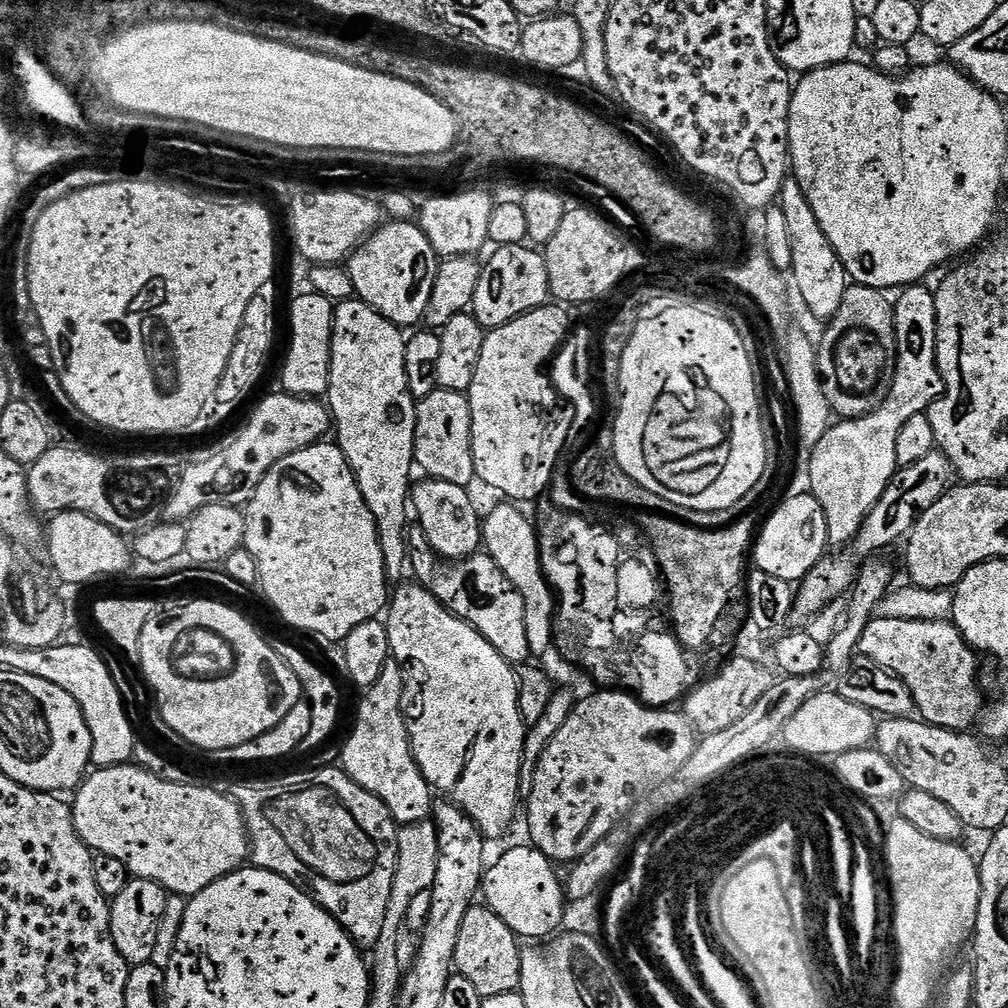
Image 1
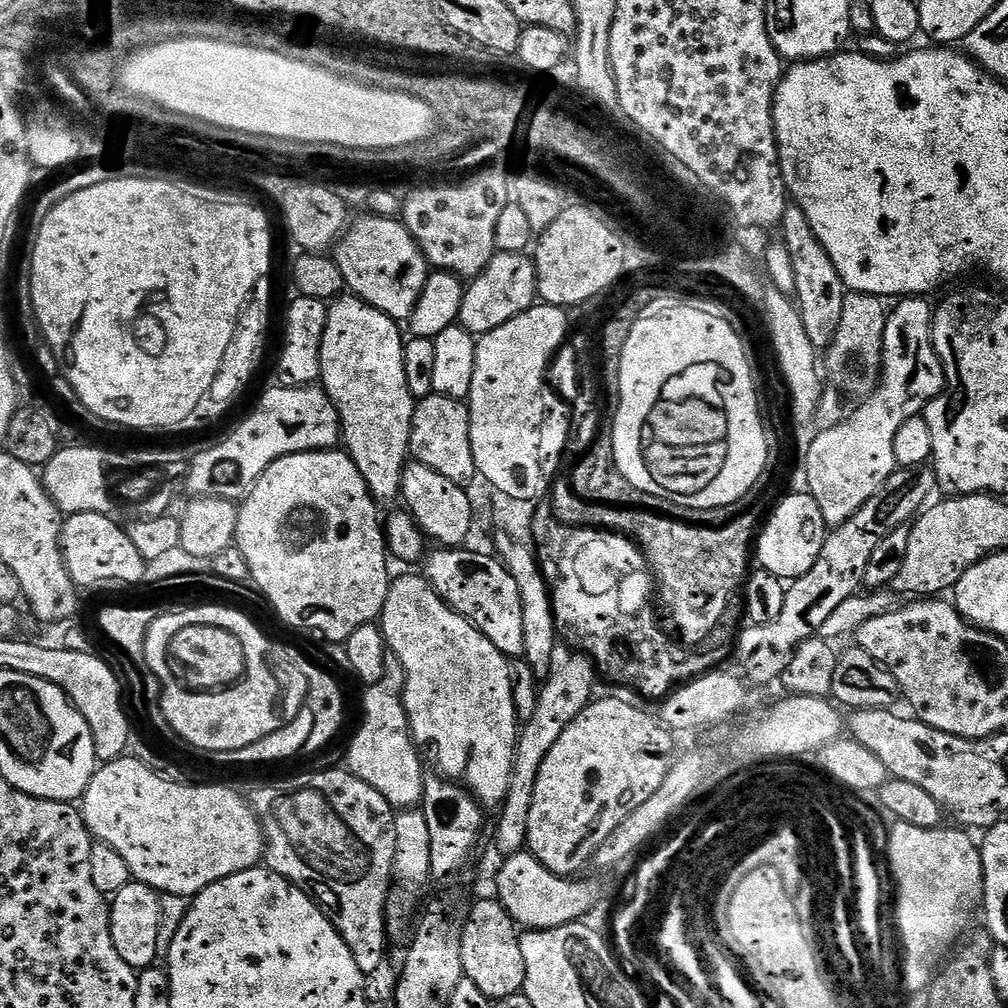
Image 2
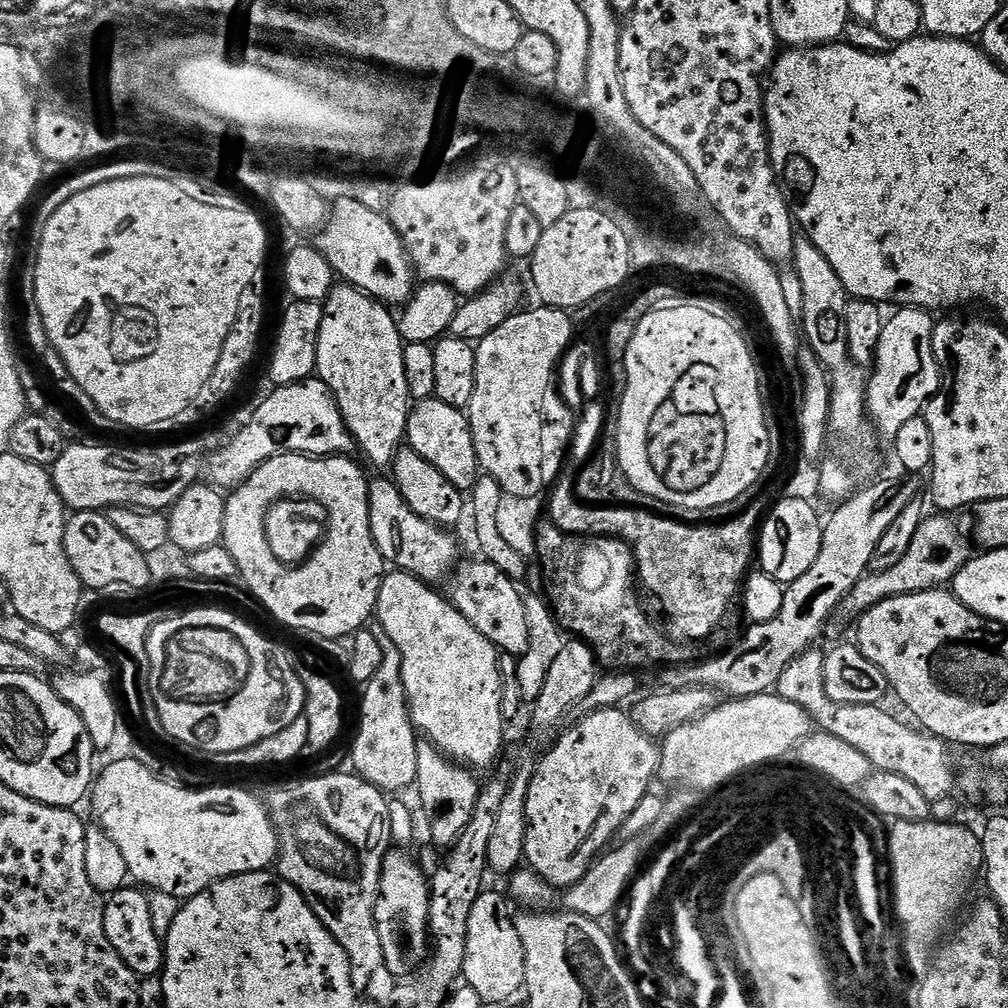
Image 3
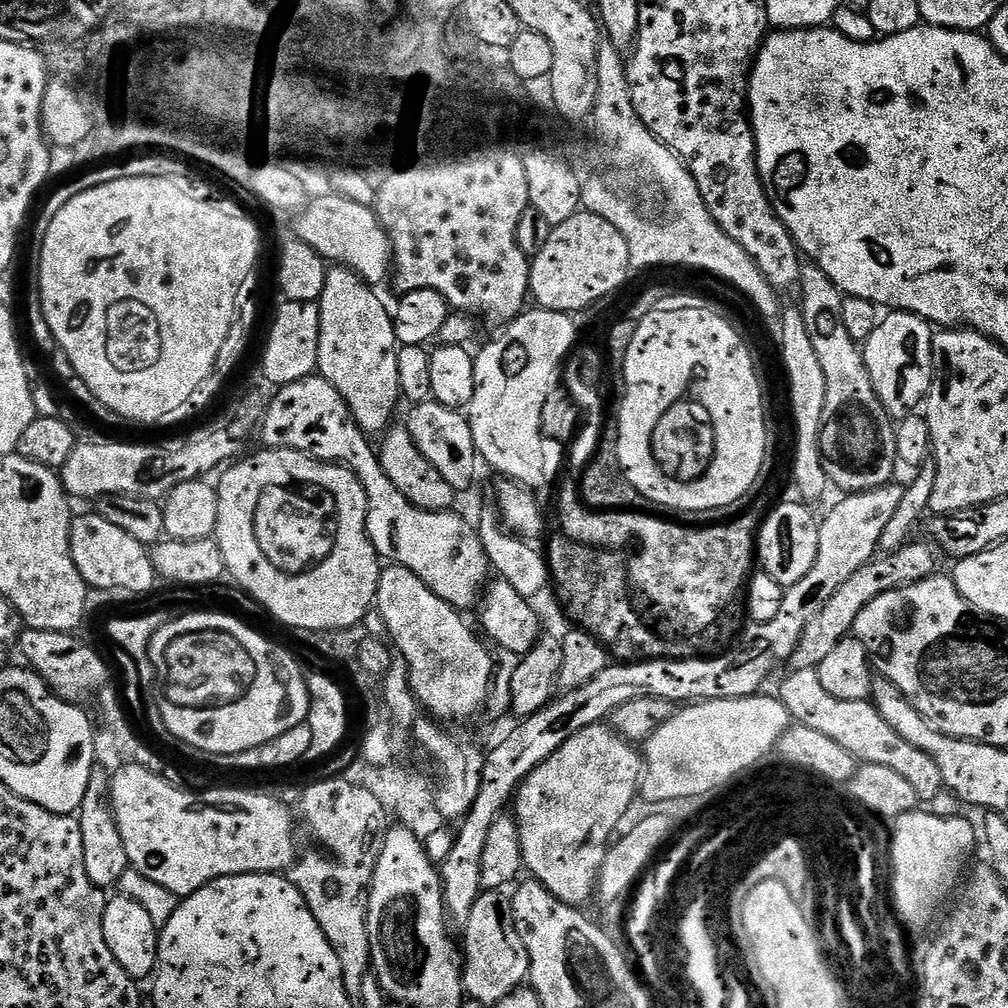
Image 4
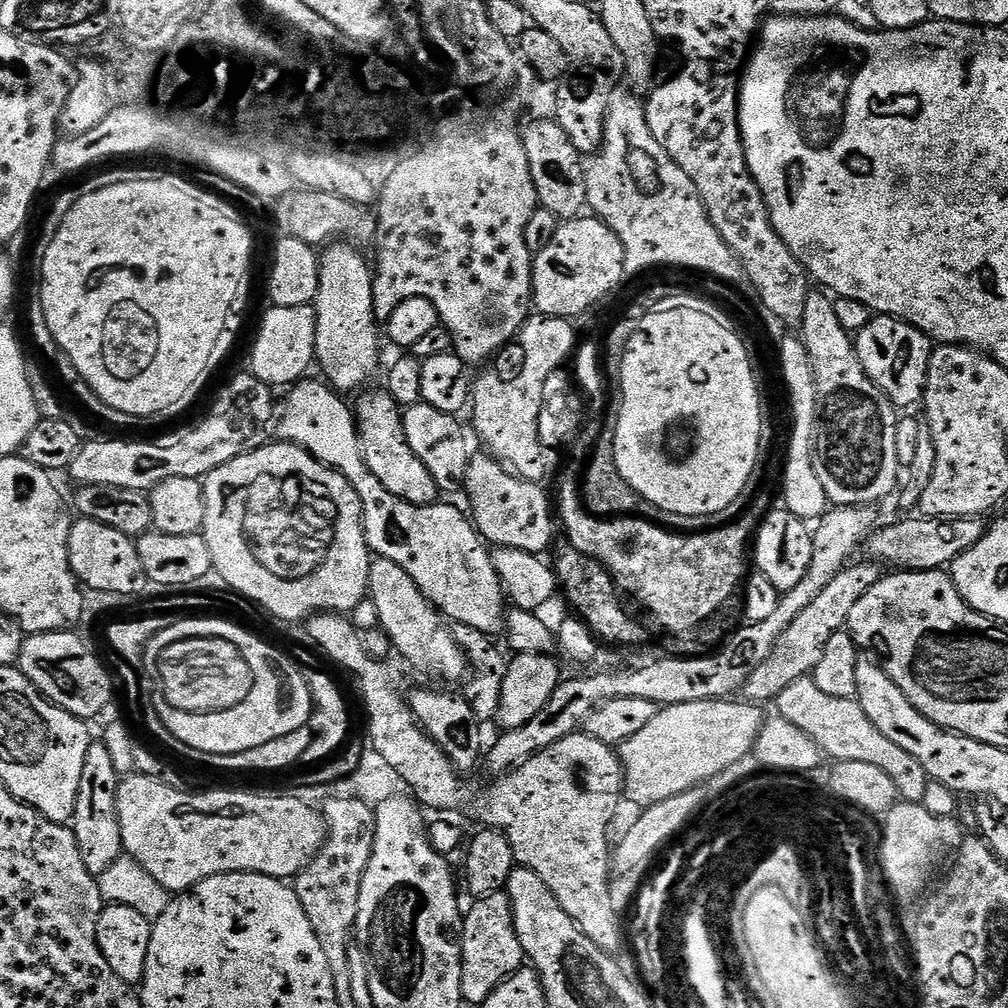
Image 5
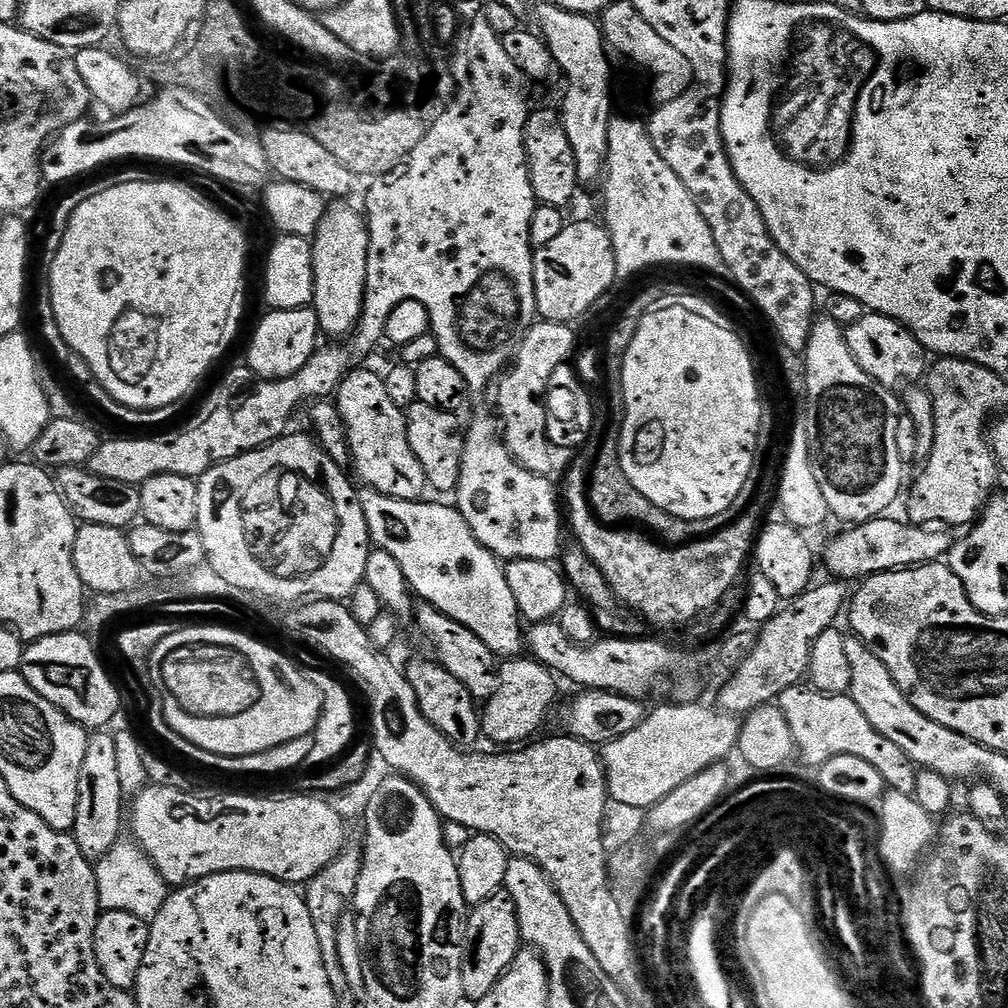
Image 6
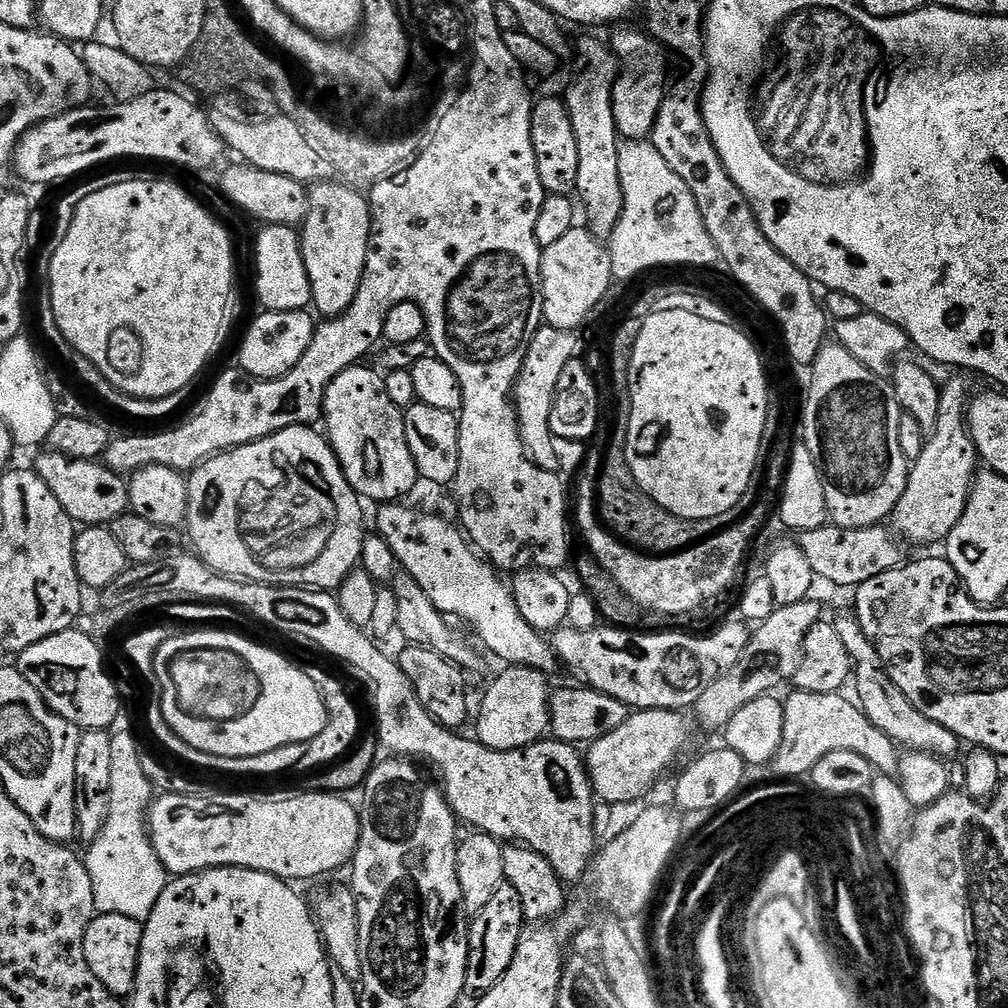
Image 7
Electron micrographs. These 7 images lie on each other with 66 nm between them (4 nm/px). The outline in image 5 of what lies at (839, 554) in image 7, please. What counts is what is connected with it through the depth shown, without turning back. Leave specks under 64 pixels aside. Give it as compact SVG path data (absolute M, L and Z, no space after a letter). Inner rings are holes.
M957 516L951 518L920 518L924 520L900 520L897 524L877 527L866 541L866 552L873 561L885 565L896 564L900 570L923 570L935 572L947 569L970 546L983 538L985 521L979 516Z

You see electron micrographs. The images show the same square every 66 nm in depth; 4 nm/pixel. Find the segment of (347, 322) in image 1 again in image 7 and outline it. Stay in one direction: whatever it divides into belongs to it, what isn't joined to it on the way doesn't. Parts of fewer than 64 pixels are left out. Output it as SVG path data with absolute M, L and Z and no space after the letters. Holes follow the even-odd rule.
M321 182L308 188L308 213L298 235L310 278L311 307L324 318L341 316L354 302L362 282L368 239L372 237L372 214L369 201L356 192L344 182Z

